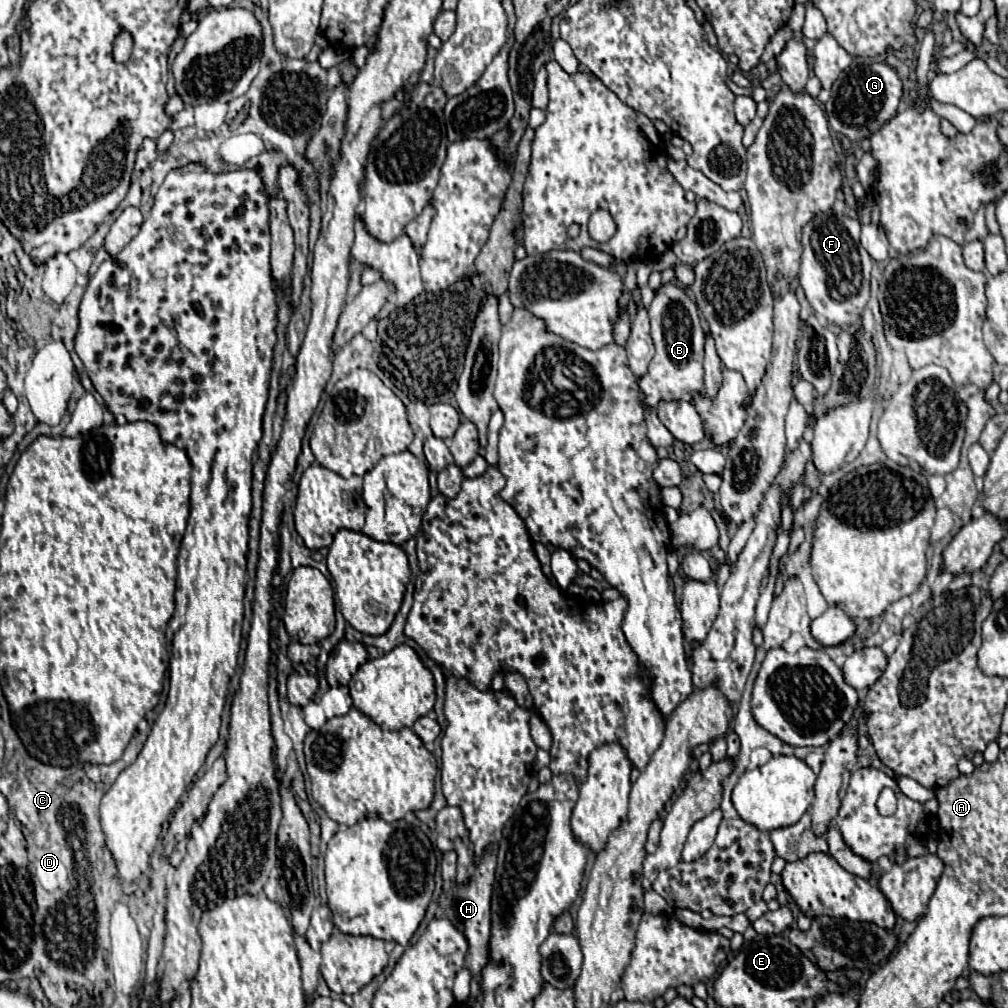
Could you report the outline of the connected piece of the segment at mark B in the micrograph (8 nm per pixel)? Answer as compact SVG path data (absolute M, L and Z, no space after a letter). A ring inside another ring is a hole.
M662 285L656 291L656 297L648 309L652 323L652 339L656 347L656 355L648 365L644 377L638 379L638 387L644 393L646 405L646 425L648 439L654 447L670 447L674 443L672 433L658 419L658 403L660 401L690 401L694 403L696 395L706 393L704 389L704 331L700 323L700 313L696 303L678 287L678 285Z

